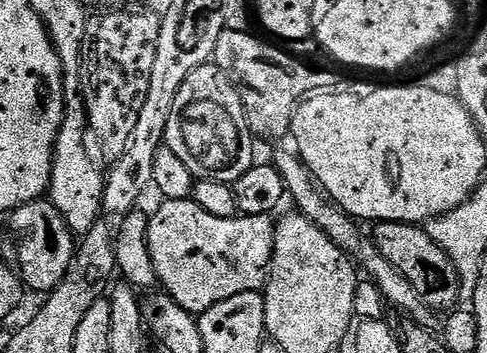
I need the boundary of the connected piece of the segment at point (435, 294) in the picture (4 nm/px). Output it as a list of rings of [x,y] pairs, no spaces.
[[[380,221],[373,226],[374,233],[372,233],[372,240],[374,245],[379,249],[380,255],[384,259],[388,259],[392,266],[400,271],[412,287],[422,297],[424,304],[426,304],[433,311],[450,311],[459,304],[460,301],[460,286],[458,284],[458,272],[452,263],[452,259],[448,259],[448,255],[442,250],[435,241],[429,237],[425,228],[418,225],[406,225],[402,221]]]

